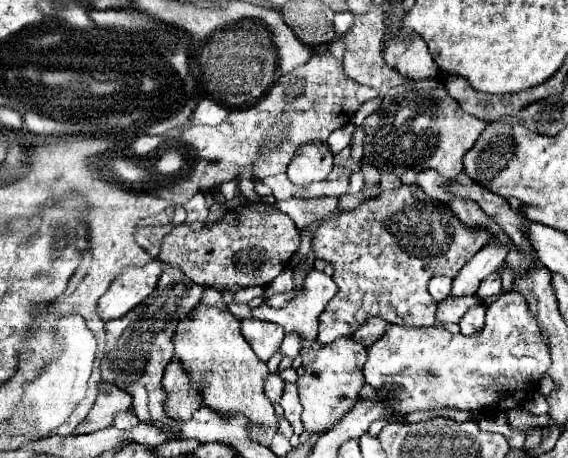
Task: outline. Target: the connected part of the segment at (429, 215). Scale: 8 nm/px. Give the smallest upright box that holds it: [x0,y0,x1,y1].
[312,184,490,344]

